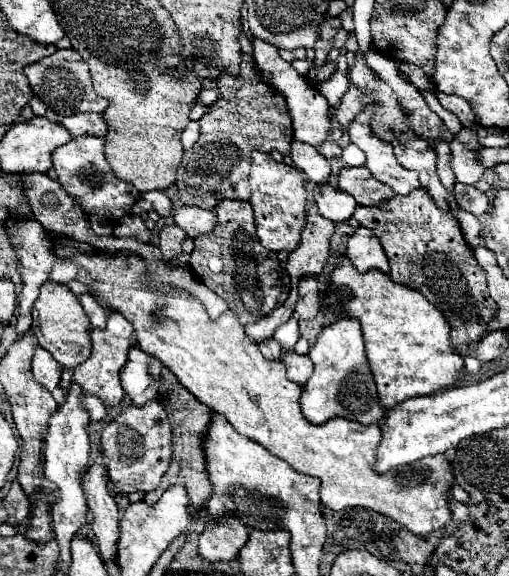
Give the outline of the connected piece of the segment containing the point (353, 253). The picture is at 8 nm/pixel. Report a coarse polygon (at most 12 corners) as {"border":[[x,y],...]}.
{"border":[[358,228],[346,256],[358,272],[388,274],[388,258],[376,234]]}

